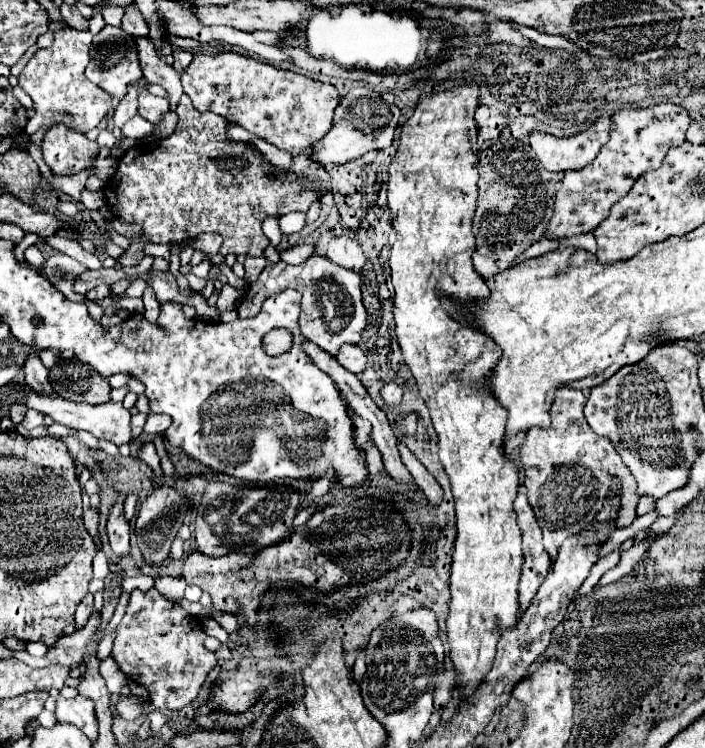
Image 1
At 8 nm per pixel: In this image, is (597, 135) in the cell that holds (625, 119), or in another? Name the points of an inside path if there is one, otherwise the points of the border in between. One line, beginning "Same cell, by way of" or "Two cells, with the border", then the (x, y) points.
Two cells, with the border (562, 174), (570, 170), (583, 169), (585, 165), (588, 165), (597, 157), (601, 147), (608, 141), (610, 126), (612, 125), (612, 115)

